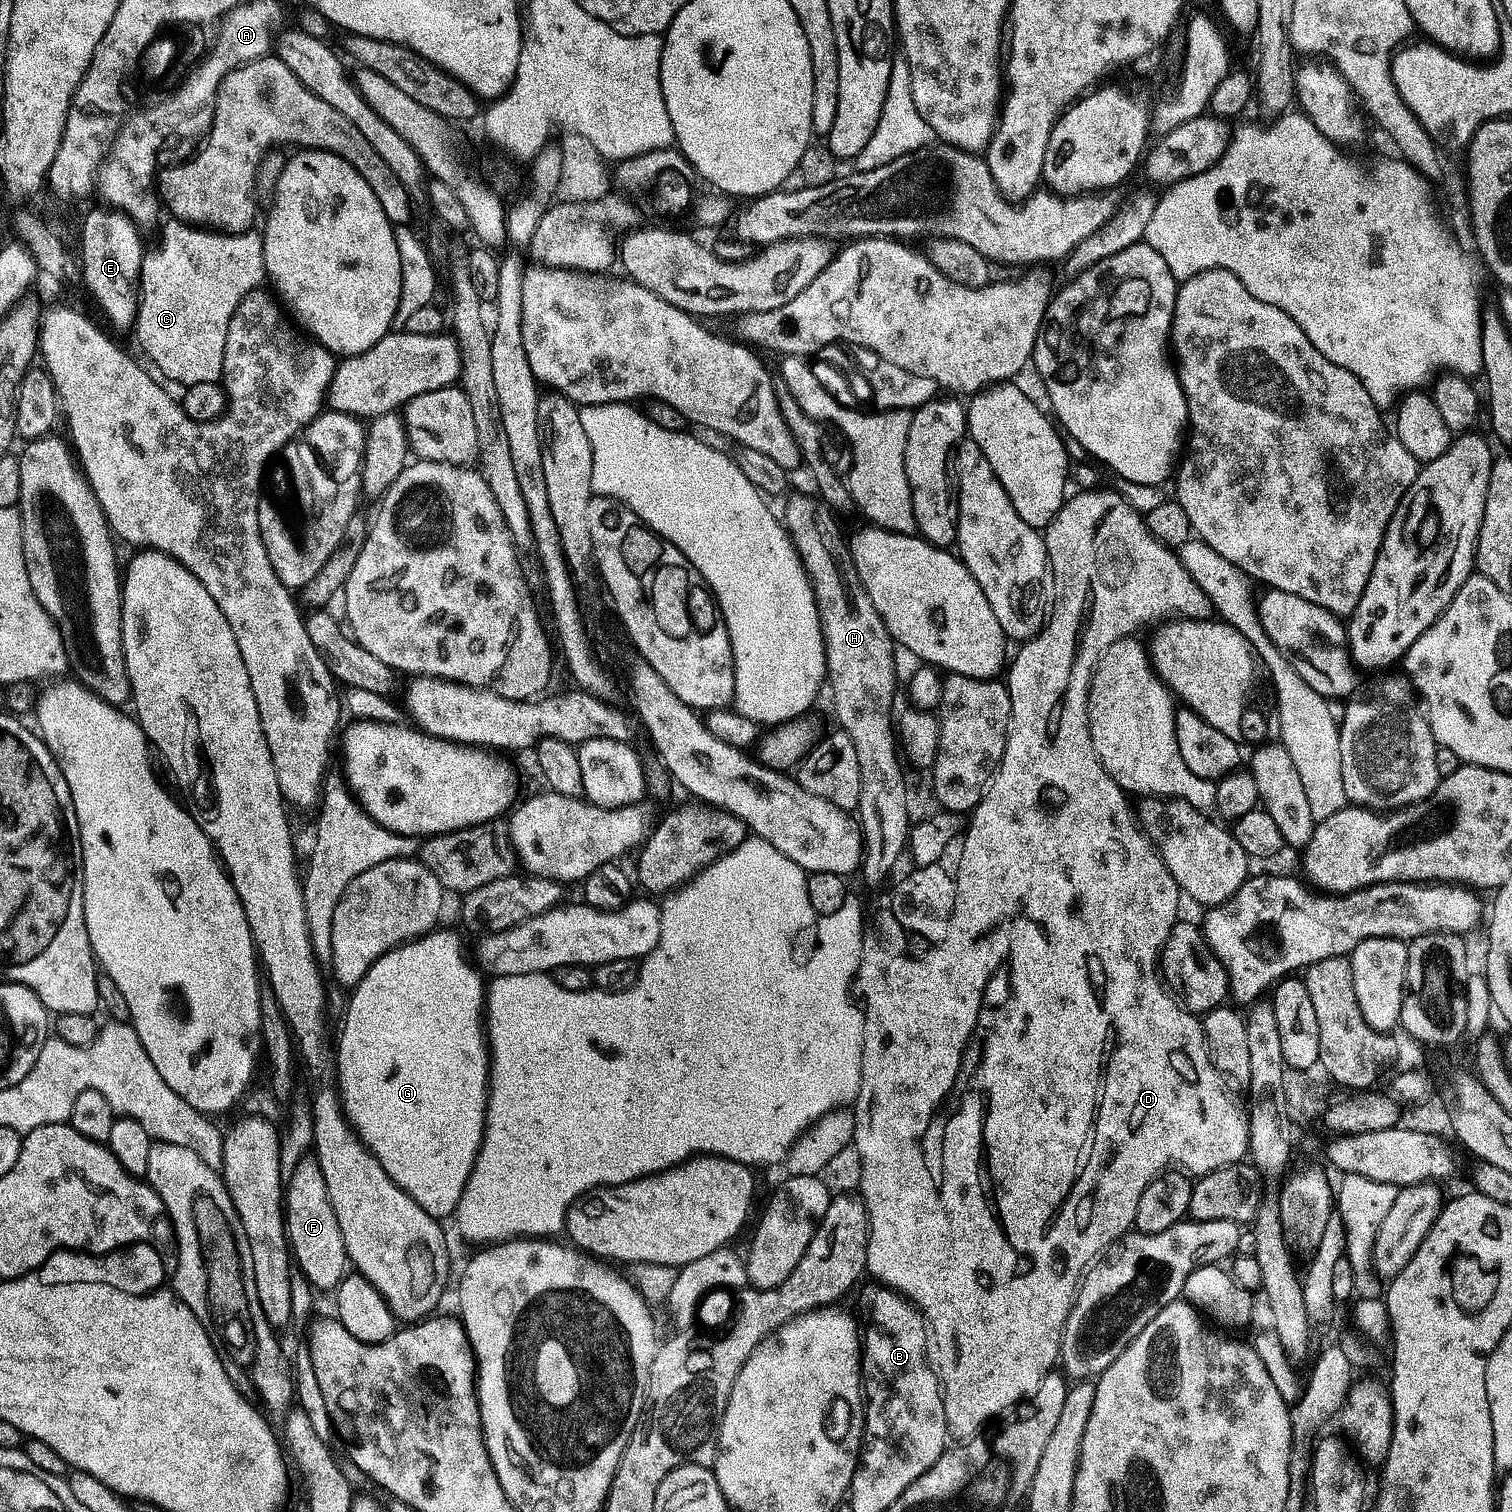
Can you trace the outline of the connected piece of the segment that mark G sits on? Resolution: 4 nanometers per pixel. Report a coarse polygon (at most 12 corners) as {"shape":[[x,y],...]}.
{"shape":[[437,930],[351,993],[341,1107],[441,1222],[484,1144],[486,980]]}

